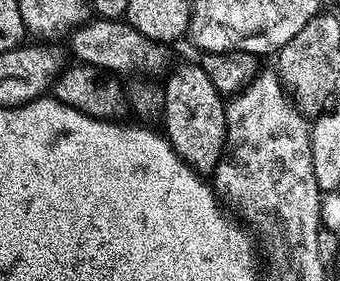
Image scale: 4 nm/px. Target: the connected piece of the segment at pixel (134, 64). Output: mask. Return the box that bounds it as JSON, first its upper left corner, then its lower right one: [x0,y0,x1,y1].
[70,19,169,78]

